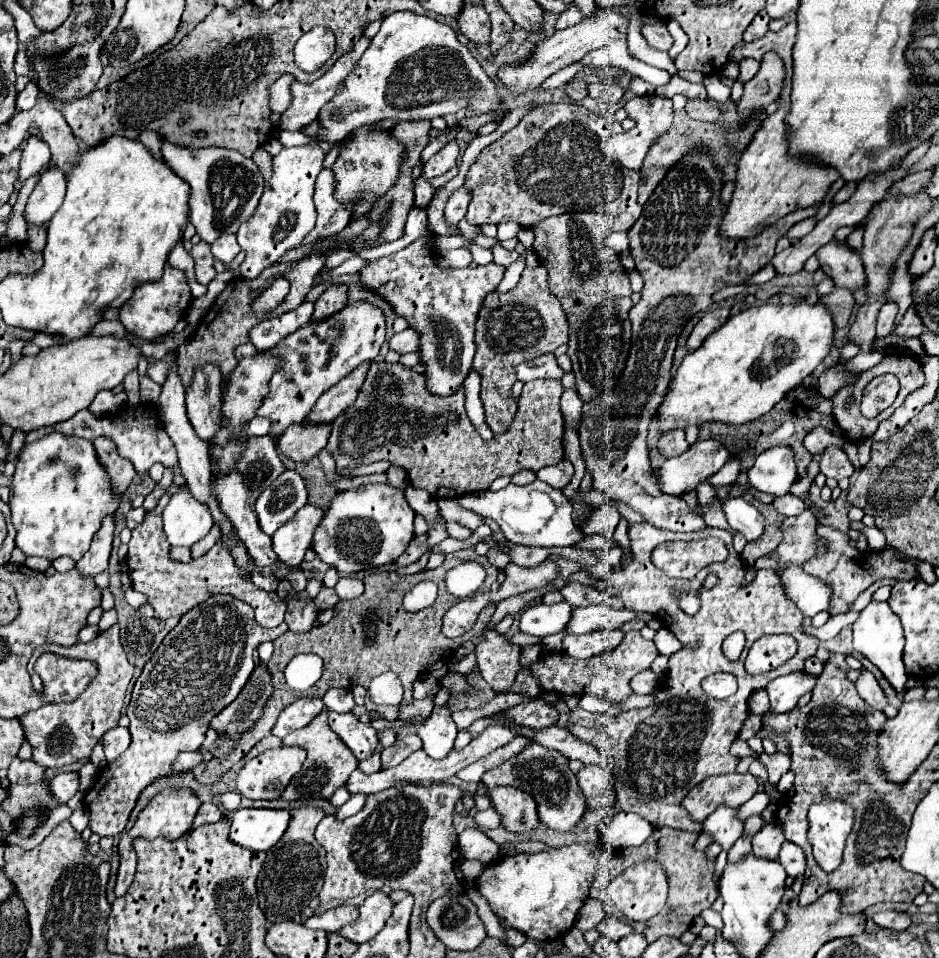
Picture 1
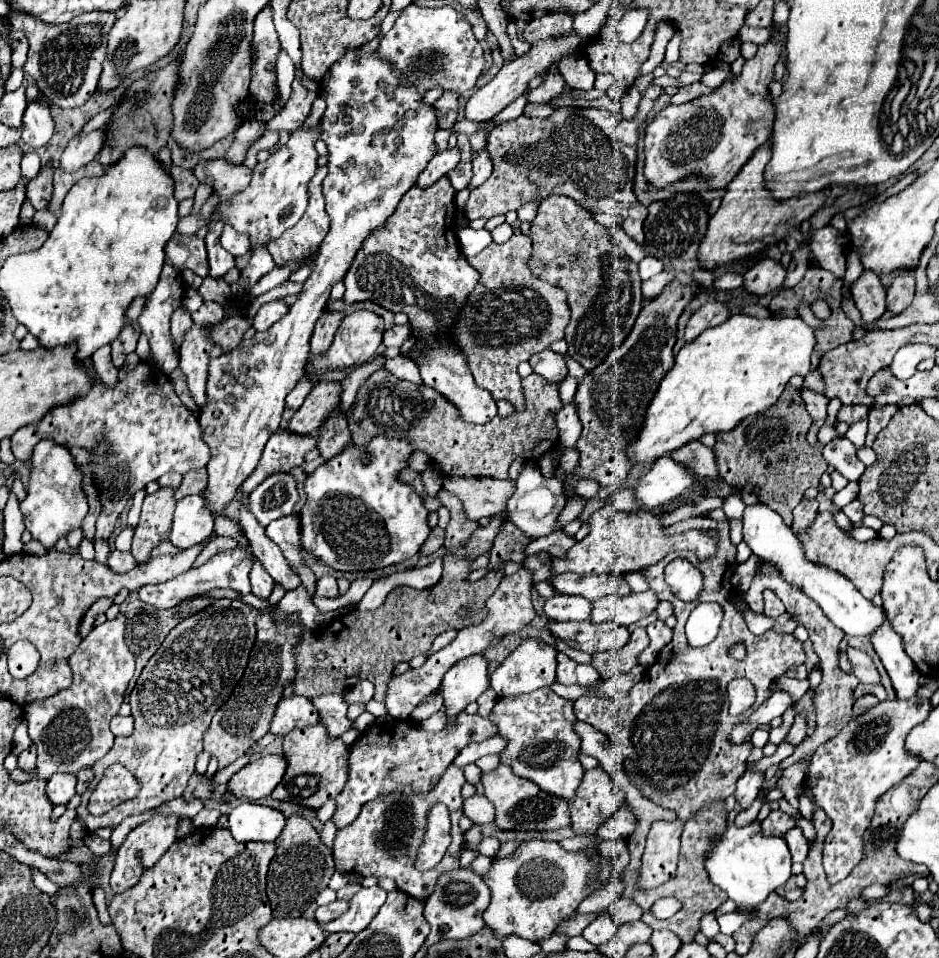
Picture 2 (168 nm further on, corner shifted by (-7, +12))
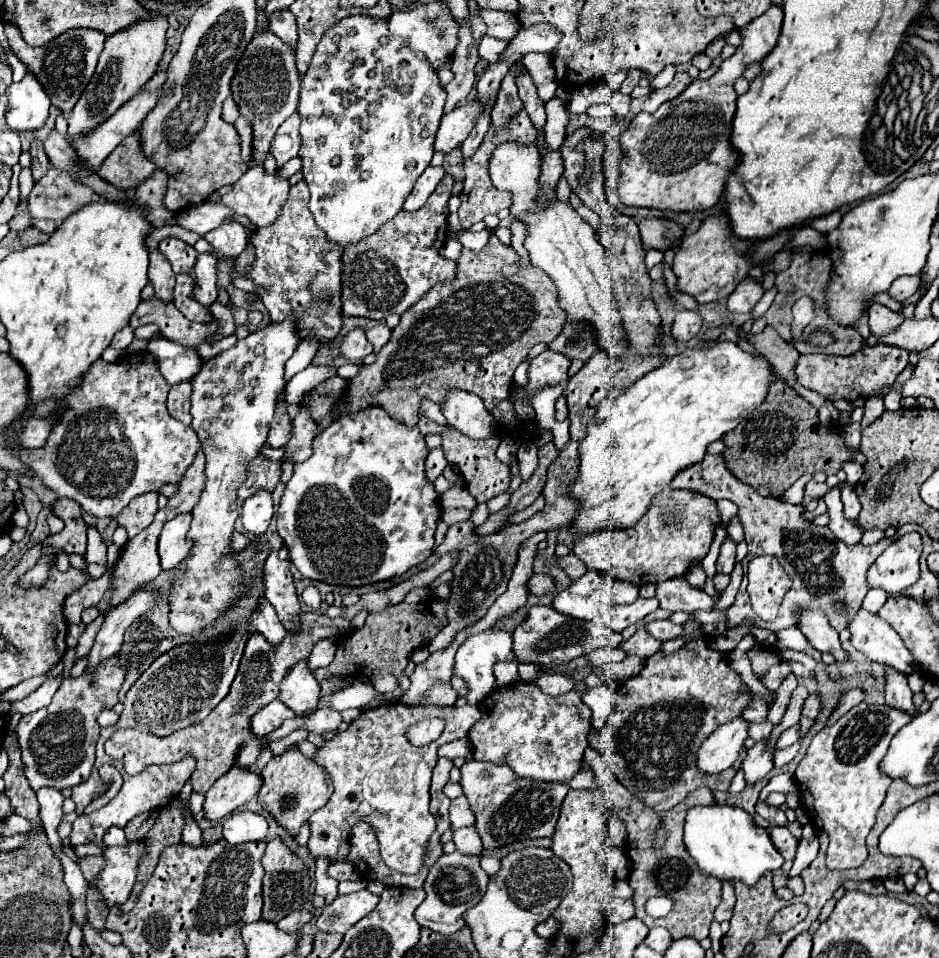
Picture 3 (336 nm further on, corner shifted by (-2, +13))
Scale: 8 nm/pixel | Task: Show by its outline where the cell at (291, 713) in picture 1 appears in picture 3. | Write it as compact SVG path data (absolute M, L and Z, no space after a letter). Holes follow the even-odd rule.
M274 699L268 705L264 705L256 715L252 715L250 731L254 735L268 735L274 729L278 729L286 719L294 719L294 717L296 717L294 711L288 711L288 707L284 707L284 703Z

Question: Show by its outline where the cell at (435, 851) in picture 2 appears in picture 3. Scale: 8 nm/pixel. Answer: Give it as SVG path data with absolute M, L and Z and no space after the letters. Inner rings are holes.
M390 703L362 711L346 731L336 733L330 741L318 747L312 761L330 773L334 793L330 801L308 819L310 839L306 847L314 861L318 857L326 857L330 863L346 859L350 847L350 831L364 819L376 831L384 863L390 869L406 875L416 873L426 855L424 845L428 843L436 825L428 811L430 777L438 759L436 749L448 741L468 737L468 731L476 719L480 719L480 711L478 707L470 705L408 707L402 703ZM426 717L444 719L444 733L424 747L414 747L406 739L406 729Z

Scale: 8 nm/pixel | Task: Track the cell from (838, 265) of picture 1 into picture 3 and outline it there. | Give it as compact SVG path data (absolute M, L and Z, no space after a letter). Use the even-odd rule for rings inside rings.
M872 303L868 325L870 325L870 331L876 337L896 331L896 327L900 327L902 321L904 321L904 317L900 313L894 313L894 311L890 311L888 307L884 307L880 303Z

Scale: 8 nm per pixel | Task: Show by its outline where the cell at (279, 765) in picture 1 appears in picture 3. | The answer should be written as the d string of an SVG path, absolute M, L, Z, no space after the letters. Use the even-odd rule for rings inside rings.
M228 771L206 793L204 817L220 821L258 795L260 777L254 771Z

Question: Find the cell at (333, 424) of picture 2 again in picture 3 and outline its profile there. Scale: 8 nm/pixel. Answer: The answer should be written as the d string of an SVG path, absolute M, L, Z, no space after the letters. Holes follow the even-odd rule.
M298 411L292 421L292 437L284 445L284 457L280 461L302 463L308 455L312 455L312 439L316 437L316 425L306 411Z

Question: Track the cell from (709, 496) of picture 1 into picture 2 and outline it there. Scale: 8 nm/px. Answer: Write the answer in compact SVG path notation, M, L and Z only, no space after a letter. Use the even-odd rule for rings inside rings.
M731 494L723 498L723 512L727 514L727 518L741 518L743 510L745 510L745 502L741 500L741 496Z

